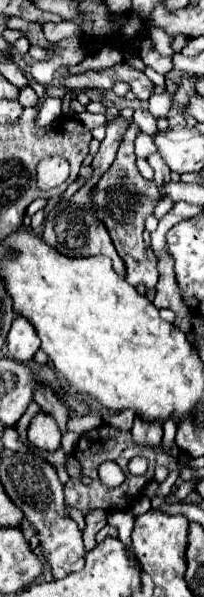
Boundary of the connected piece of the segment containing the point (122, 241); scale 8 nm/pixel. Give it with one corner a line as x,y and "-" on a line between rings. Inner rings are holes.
132,122
128,126
128,130
123,136
123,140
119,146
116,158
108,168
108,172
102,176
102,180
94,186
92,192
92,200
94,200
94,212
96,216
106,224
110,238
114,242
116,252
120,254
120,258
126,264
126,282
132,286
144,284
146,288
154,288
158,282
158,270
156,270
156,256
152,250
146,248
144,240
142,240
142,232
144,232
144,220
148,214
152,214
158,198
158,190
154,186
152,180
144,180
136,168
136,154
134,154
134,138
136,132
140,132
138,124
-
124,168
128,172
126,180
118,180
118,170

